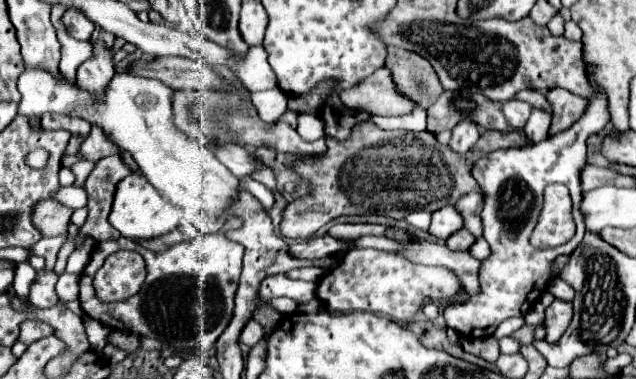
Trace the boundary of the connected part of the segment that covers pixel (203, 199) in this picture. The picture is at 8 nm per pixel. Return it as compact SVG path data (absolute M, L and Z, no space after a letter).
M26 67L24 73L18 77L18 91L22 93L20 109L18 113L24 115L36 115L42 117L44 113L60 113L68 117L78 117L88 121L90 125L98 127L108 139L112 139L122 151L130 153L136 165L140 167L140 173L148 177L148 181L176 207L182 207L184 211L190 213L202 213L206 217L222 215L222 211L236 199L238 193L238 179L228 173L228 169L200 143L190 141L184 133L180 133L174 123L170 121L172 117L172 89L168 85L156 81L156 79L146 79L146 77L130 77L128 73L114 75L104 89L102 95L94 95L90 91L80 89L76 83L70 83L64 73L52 73L48 69L38 69L38 67Z

